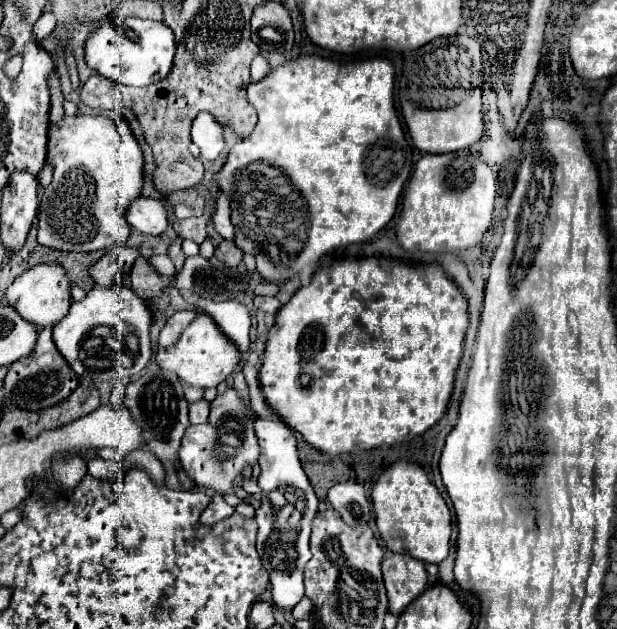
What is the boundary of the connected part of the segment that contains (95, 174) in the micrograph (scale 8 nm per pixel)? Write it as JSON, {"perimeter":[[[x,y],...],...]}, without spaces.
{"perimeter":[[[74,115],[74,117],[64,117],[62,123],[58,127],[52,129],[50,141],[48,141],[48,159],[54,165],[54,179],[52,183],[42,191],[42,199],[40,199],[40,209],[38,209],[38,243],[52,247],[52,249],[62,249],[62,251],[96,251],[96,249],[106,249],[112,245],[124,245],[130,237],[130,225],[124,217],[128,203],[132,203],[136,197],[140,197],[142,187],[144,187],[144,153],[136,141],[134,135],[128,135],[126,139],[126,147],[120,139],[118,133],[118,125],[116,121],[112,121],[110,117],[102,117],[102,115]]]}

